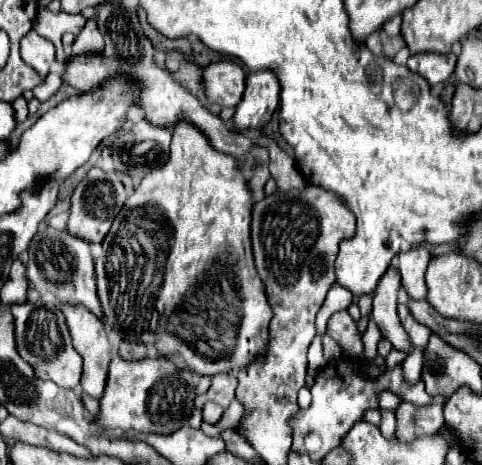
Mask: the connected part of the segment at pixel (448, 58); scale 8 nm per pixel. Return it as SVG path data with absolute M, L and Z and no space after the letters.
M413 54L407 60L407 68L415 74L421 74L431 86L445 82L453 74L453 66L457 62L455 54Z

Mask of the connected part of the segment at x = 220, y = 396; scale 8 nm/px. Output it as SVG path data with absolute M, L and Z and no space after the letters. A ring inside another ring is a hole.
M215 374L211 378L209 390L195 398L195 406L201 408L207 400L213 400L223 408L227 408L229 402L235 398L235 388L237 388L237 378L233 374Z

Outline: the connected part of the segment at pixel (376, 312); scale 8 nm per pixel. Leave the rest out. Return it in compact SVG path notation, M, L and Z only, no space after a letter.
M387 268L381 276L375 294L373 294L373 314L371 318L379 326L381 334L393 344L393 348L409 352L409 340L405 338L405 330L401 330L401 322L397 322L397 294L401 288L401 280L395 268Z

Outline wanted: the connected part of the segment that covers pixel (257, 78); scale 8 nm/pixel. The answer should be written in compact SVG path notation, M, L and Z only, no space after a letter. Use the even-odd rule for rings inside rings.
M249 74L243 98L235 106L233 130L235 132L243 132L243 130L249 130L249 128L251 130L263 128L271 120L275 108L277 108L277 82L273 82L273 74Z

